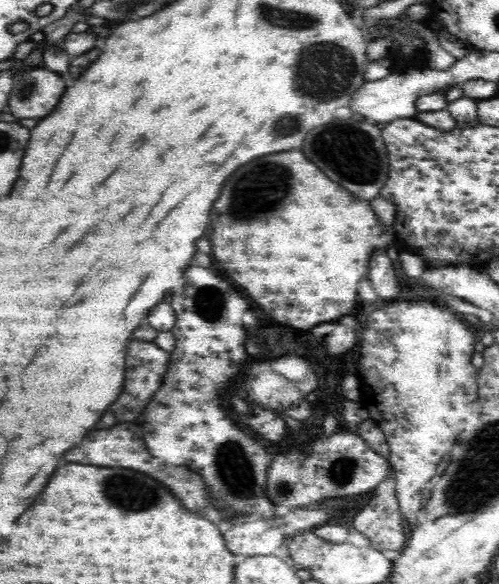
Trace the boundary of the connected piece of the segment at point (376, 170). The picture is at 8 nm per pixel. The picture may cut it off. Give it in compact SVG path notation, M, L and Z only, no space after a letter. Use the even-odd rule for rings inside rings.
M347 118L338 120L338 126L334 122L323 124L320 128L312 130L302 146L302 152L334 182L340 182L346 190L350 190L358 200L370 200L379 197L380 189L388 180L390 172L390 160L381 129L371 120L364 118L362 122ZM336 160L338 160L338 172L336 172Z

